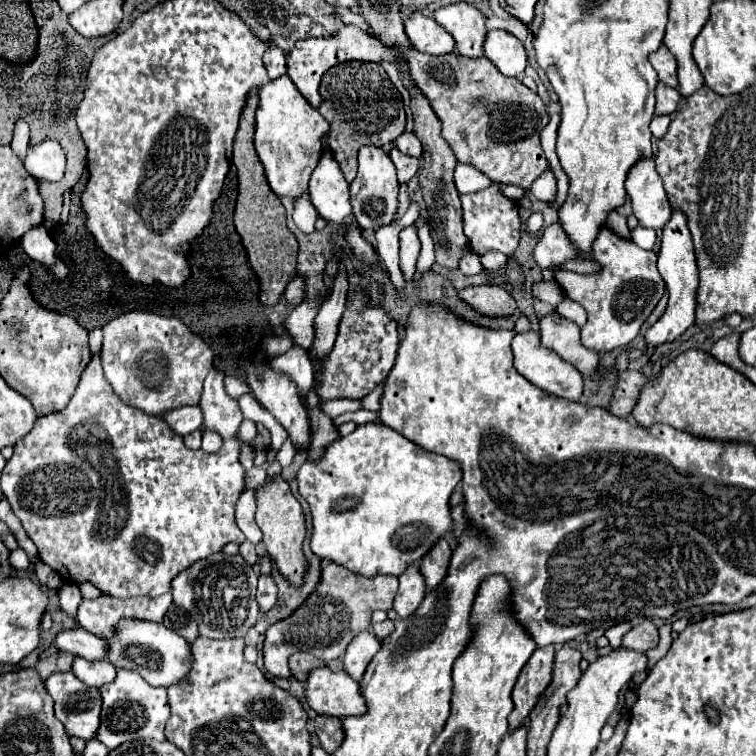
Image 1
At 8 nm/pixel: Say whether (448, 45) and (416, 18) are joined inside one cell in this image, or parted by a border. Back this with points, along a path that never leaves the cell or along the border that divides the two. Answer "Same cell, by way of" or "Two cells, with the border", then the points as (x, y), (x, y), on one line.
Same cell, by way of (432, 43), (425, 39)

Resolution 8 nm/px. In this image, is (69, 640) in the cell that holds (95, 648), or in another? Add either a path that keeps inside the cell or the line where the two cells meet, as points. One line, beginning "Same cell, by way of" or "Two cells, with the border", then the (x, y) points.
Same cell, by way of (88, 649)

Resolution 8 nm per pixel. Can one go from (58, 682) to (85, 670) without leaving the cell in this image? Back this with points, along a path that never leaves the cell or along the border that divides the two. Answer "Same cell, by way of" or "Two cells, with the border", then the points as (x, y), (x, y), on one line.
Two cells, with the border (72, 672), (79, 678), (79, 681), (82, 681), (85, 685), (87, 685), (87, 687), (100, 688)

